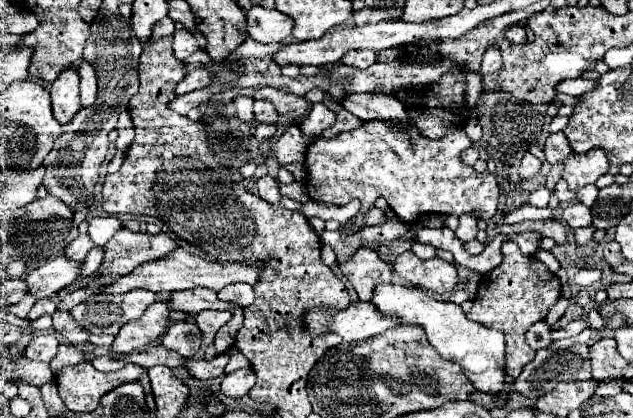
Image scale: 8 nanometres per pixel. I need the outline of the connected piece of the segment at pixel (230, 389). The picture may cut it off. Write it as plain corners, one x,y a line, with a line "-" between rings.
247,367
225,375
225,379
221,381
221,393
227,397
243,397
249,393
253,385
255,385
255,373
251,367

